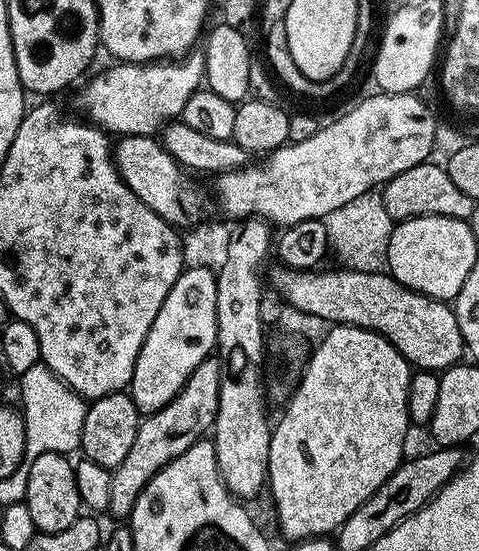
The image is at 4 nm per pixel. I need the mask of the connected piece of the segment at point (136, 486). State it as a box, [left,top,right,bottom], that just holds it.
[108,355,221,518]

